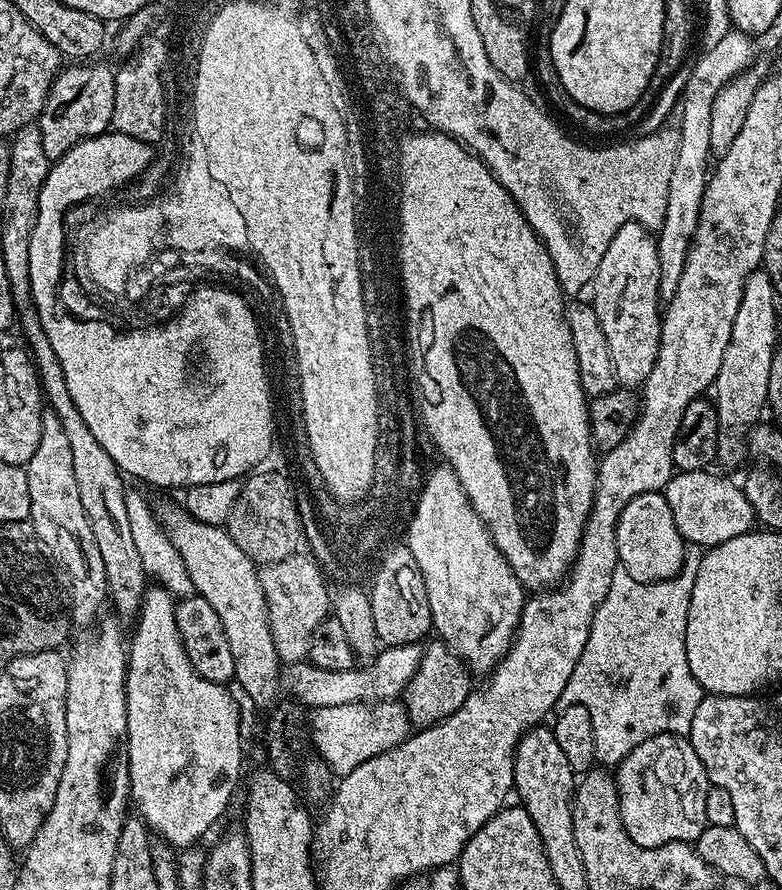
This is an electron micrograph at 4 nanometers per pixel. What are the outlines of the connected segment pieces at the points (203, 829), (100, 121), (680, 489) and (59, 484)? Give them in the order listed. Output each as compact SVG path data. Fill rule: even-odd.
M149 587L140 607L140 615L134 621L136 629L132 632L132 638L130 634L130 643L126 648L128 677L124 689L131 799L135 807L136 804L140 807L138 812L144 823L163 843L171 844L173 849L183 850L203 841L203 836L227 810L236 792L236 783L240 780L244 748L240 745L240 708L225 685L210 682L194 670L178 634L176 606L177 601L167 588Z
M72 62L61 67L50 86L38 117L42 150L46 150L49 161L60 160L70 149L78 146L78 142L100 136L112 128L116 74L111 67L108 69L104 64L92 63L96 62Z
M699 468L689 472L677 471L662 491L666 502L670 502L670 512L674 514L674 524L678 526L678 532L682 534L684 541L697 549L707 550L722 542L730 542L730 538L738 538L757 527L754 506L746 498L743 487L737 481L735 484L724 476L715 476L712 470Z
M51 410L44 413L42 438L38 442L38 450L34 450L34 458L27 462L26 471L30 482L30 523L47 559L55 567L56 564L60 567L68 583L71 623L83 630L91 629L101 615L100 603L109 599L106 566L102 566L102 554L98 550L98 542L94 542L94 530L90 530L90 518L86 518L86 510L82 510L82 497L78 494L78 481L74 478L74 457L66 439L66 430L62 430L62 422L58 422Z

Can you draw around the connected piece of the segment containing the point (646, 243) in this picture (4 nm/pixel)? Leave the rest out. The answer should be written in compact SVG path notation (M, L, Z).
M624 224L618 234L610 238L610 246L606 246L606 254L602 254L602 262L598 262L596 276L590 285L590 303L594 314L598 314L602 334L606 334L614 374L629 390L644 385L646 378L650 378L660 349L662 312L659 307L656 309L660 290L657 241L657 237L641 224Z

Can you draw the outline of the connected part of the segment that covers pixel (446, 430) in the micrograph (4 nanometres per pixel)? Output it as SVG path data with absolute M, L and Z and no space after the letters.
M416 130L414 139L408 140L408 144L404 144L404 277L408 288L408 300L412 300L412 309L414 309L414 316L416 317L416 335L418 337L418 348L422 353L424 374L427 383L434 389L434 395L430 398L432 409L428 411L428 424L432 424L432 432L436 432L436 440L440 440L440 448L444 448L444 452L448 452L448 456L452 456L452 464L456 464L456 472L460 472L460 480L464 480L464 488L468 488L472 500L476 500L476 509L482 518L482 522L488 527L488 533L494 538L494 542L500 553L506 558L506 562L510 562L510 566L514 570L514 574L520 579L520 583L528 590L548 590L559 585L572 571L572 564L575 562L580 549L580 539L584 533L584 527L594 502L596 470L598 467L598 452L592 443L592 427L588 421L589 401L586 399L580 385L578 358L574 358L574 342L570 338L570 326L564 317L566 297L560 290L560 283L554 270L554 262L550 262L550 254L546 250L546 246L538 238L538 234L534 234L530 222L526 222L526 218L518 210L514 198L510 198L506 186L502 186L502 182L498 182L494 178L494 174L490 169L475 154L469 152L459 140L448 136L445 132L427 131Z

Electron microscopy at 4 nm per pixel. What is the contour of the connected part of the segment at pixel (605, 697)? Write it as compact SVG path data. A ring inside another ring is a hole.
M696 550L689 551L684 558L684 564L680 567L680 572L673 576L671 580L657 580L655 584L639 584L637 580L631 580L628 576L628 571L625 568L616 567L614 570L614 578L610 582L610 591L606 593L606 598L602 598L602 606L596 608L594 614L594 622L590 626L590 638L586 642L586 646L582 650L582 658L578 658L578 666L574 666L574 674L570 674L570 682L568 683L568 690L566 693L569 701L586 706L586 710L590 710L590 726L594 726L594 738L596 739L596 760L604 766L619 766L626 754L630 754L630 750L634 750L634 746L638 746L646 738L651 736L657 736L658 734L666 734L669 732L672 736L683 736L687 737L688 731L690 730L690 722L694 722L694 710L698 710L698 702L702 702L705 698L705 691L703 688L698 686L698 682L694 678L694 674L690 674L690 662L686 662L686 618L688 617L688 603L690 602L690 594L694 590L694 578L698 574L698 566L700 565L701 553Z

